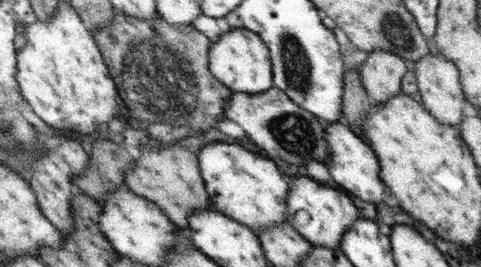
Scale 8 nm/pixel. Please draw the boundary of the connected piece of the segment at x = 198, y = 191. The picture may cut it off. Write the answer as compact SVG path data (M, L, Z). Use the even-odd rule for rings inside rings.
M178 143L169 148L142 145L139 159L132 170L125 172L126 188L157 204L180 229L189 230L192 214L214 207L204 186L201 160L190 149Z

